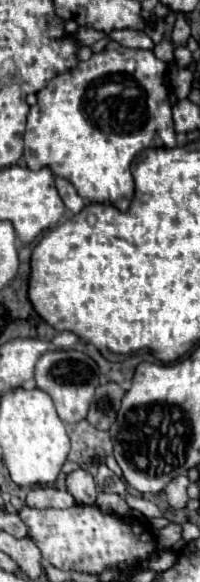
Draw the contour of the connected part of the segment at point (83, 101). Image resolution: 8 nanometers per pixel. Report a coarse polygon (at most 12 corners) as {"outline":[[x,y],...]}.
{"outline":[[111,41],[53,77],[23,151],[127,211],[167,65]]}

